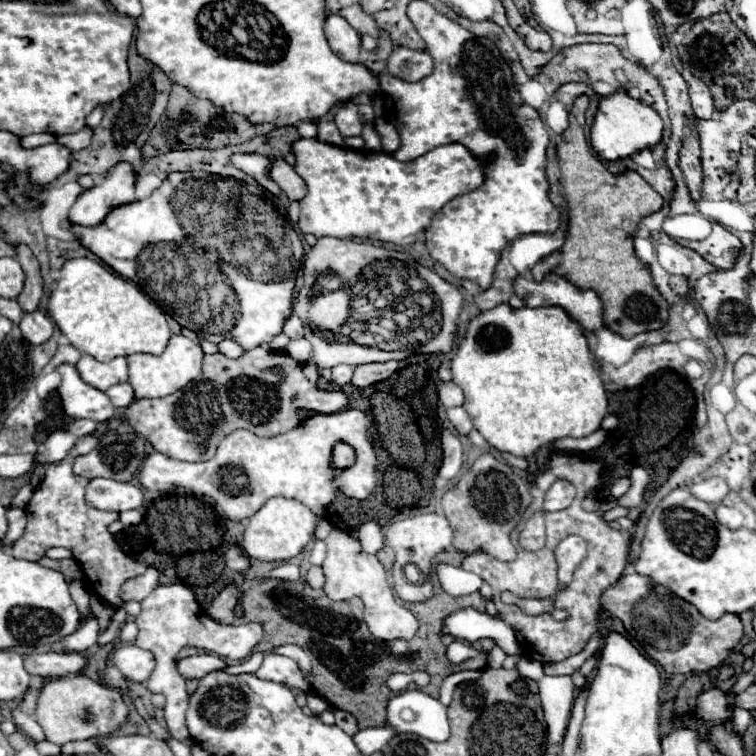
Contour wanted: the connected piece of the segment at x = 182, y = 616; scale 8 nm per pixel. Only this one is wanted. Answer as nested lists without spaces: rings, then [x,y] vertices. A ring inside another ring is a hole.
[[[171,583],[171,585],[159,585],[149,597],[141,601],[141,615],[135,619],[139,627],[139,637],[135,641],[137,647],[147,649],[153,653],[157,667],[151,673],[151,677],[145,681],[147,689],[151,693],[161,693],[167,699],[165,705],[165,721],[169,733],[179,739],[185,745],[195,745],[193,737],[189,735],[189,729],[185,725],[185,713],[189,705],[189,695],[185,689],[185,679],[179,675],[175,665],[175,655],[183,647],[201,647],[207,651],[215,651],[219,657],[227,657],[231,661],[243,661],[251,655],[253,647],[263,637],[263,627],[259,623],[245,623],[239,627],[221,625],[215,619],[207,617],[207,613],[201,613],[199,603],[195,601],[193,591],[183,583]]]

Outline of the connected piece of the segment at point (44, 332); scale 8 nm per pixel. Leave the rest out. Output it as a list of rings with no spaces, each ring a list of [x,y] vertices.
[[[39,309],[33,313],[25,313],[19,323],[19,329],[21,329],[25,341],[29,341],[33,345],[45,343],[53,335],[53,327],[55,327],[53,321]]]

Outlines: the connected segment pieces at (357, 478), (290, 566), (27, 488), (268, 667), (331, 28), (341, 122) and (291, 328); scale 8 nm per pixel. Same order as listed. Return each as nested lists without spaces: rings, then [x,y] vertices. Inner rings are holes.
[[[345,409],[339,413],[331,413],[331,415],[313,415],[307,421],[299,423],[293,431],[279,435],[279,437],[257,437],[251,431],[239,429],[235,433],[229,433],[217,449],[217,455],[209,461],[201,461],[201,463],[185,463],[185,461],[177,461],[171,459],[163,453],[151,453],[147,455],[137,479],[139,483],[149,489],[149,491],[161,491],[161,493],[171,493],[177,487],[185,487],[189,493],[193,495],[205,495],[213,501],[217,501],[217,505],[223,509],[223,513],[231,519],[231,521],[245,521],[251,515],[255,515],[263,503],[271,497],[285,497],[285,499],[297,499],[303,505],[307,505],[315,515],[325,515],[325,507],[339,495],[347,495],[353,499],[367,499],[375,485],[377,485],[377,459],[373,453],[373,445],[369,441],[367,435],[367,415],[359,409]],[[335,443],[347,443],[355,449],[357,453],[357,461],[353,467],[349,469],[335,469],[333,461],[331,461],[331,451],[335,447]]]
[[[281,563],[281,565],[275,565],[275,567],[269,571],[269,577],[287,579],[287,581],[297,581],[297,579],[301,579],[299,567],[297,567],[295,563]]]
[[[29,483],[24,485],[12,499],[11,505],[18,508],[25,508],[29,503],[35,488]]]
[[[265,653],[265,661],[259,667],[257,677],[259,679],[269,679],[269,681],[275,681],[275,683],[283,683],[287,687],[301,689],[305,693],[311,691],[311,683],[303,677],[297,663],[289,657],[283,657],[283,655]]]
[[[329,15],[325,23],[325,35],[333,49],[333,53],[347,61],[347,63],[359,63],[359,49],[361,49],[361,37],[359,33],[339,15]]]
[[[343,103],[335,115],[335,125],[341,131],[343,137],[355,137],[361,135],[363,123],[359,119],[359,111],[355,103]]]
[[[293,315],[293,317],[285,323],[283,333],[285,333],[287,337],[291,337],[291,339],[301,339],[301,337],[305,335],[305,323],[303,323],[297,315]]]

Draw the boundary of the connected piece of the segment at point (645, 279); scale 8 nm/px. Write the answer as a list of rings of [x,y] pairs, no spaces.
[[[587,97],[575,101],[569,115],[571,125],[557,143],[561,185],[569,203],[569,239],[565,239],[565,245],[557,253],[551,253],[533,267],[533,277],[535,281],[541,281],[547,273],[555,273],[581,289],[597,291],[603,301],[603,321],[607,329],[621,337],[635,337],[645,331],[661,329],[667,323],[669,305],[653,285],[649,269],[637,259],[633,249],[639,221],[659,211],[665,201],[635,171],[611,175],[591,153],[585,139],[587,105]]]

